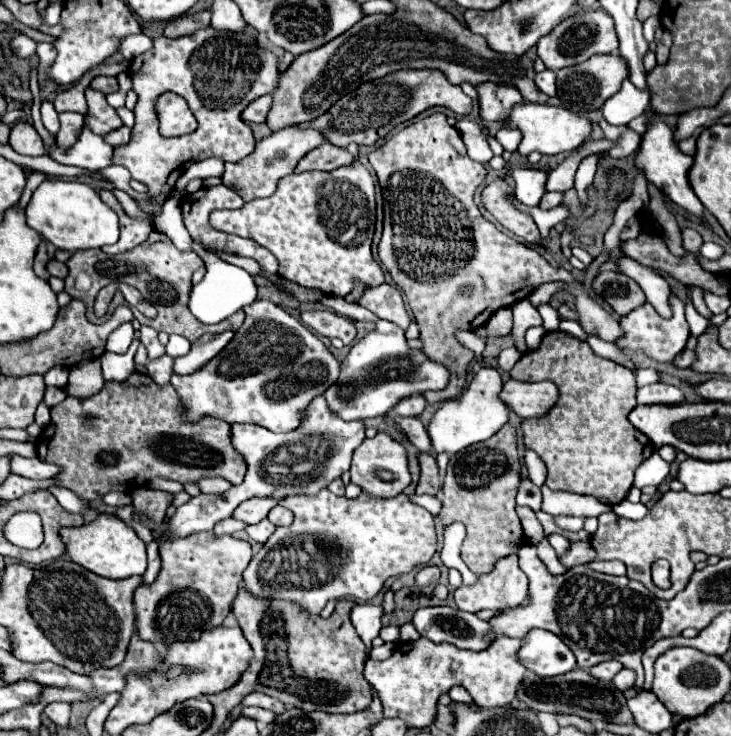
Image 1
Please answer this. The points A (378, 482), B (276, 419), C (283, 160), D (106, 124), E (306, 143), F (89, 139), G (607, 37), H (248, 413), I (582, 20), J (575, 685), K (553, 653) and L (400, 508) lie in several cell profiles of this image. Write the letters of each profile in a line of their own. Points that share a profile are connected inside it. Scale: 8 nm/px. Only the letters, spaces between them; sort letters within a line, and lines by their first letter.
A
B H
C E
D
F
G I
J
K
L

